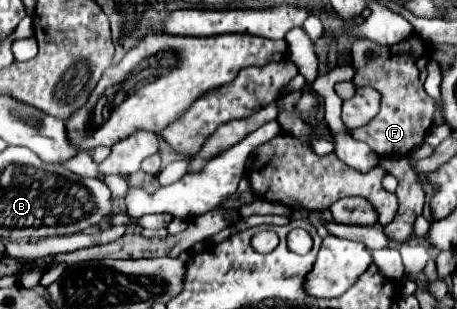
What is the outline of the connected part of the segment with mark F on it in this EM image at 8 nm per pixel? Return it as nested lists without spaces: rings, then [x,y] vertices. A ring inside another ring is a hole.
[[[410,33],[404,41],[396,45],[378,45],[374,43],[374,57],[372,41],[354,41],[352,43],[352,67],[356,69],[354,83],[356,85],[370,85],[381,95],[380,113],[360,129],[346,129],[350,137],[368,143],[368,147],[378,157],[390,155],[406,155],[412,147],[418,147],[432,127],[432,117],[436,113],[436,101],[424,91],[424,77],[426,77],[426,63],[428,63],[428,49],[430,45],[418,35]]]

